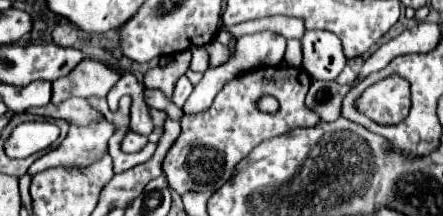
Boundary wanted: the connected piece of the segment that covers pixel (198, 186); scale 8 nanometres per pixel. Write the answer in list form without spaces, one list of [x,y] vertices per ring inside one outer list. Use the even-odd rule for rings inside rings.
[[[288,65],[256,69],[226,83],[224,89],[216,95],[210,109],[182,117],[182,133],[168,149],[162,165],[168,185],[178,195],[190,189],[216,191],[234,175],[234,169],[240,159],[246,157],[262,141],[288,133],[296,127],[314,127],[320,119],[316,119],[316,115],[312,115],[312,111],[306,111],[304,107],[308,87],[310,75],[304,69]],[[262,95],[272,95],[278,99],[278,113],[268,115],[256,109],[256,99]]]

